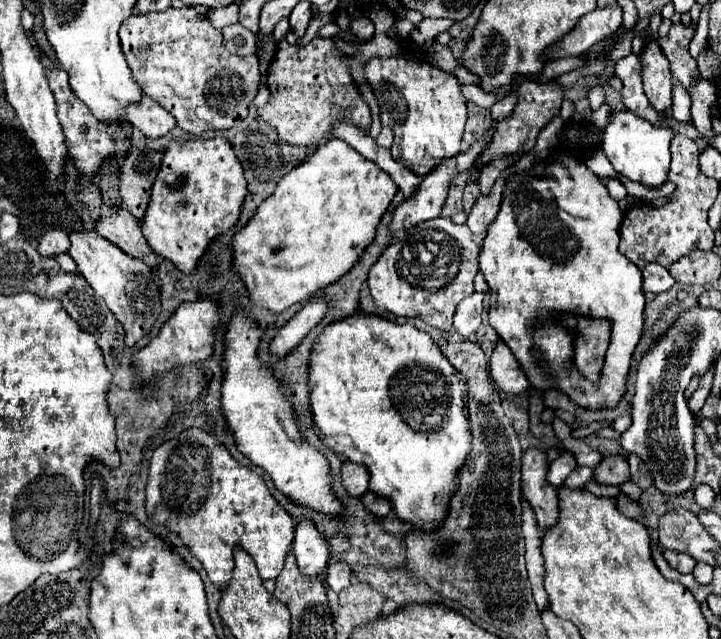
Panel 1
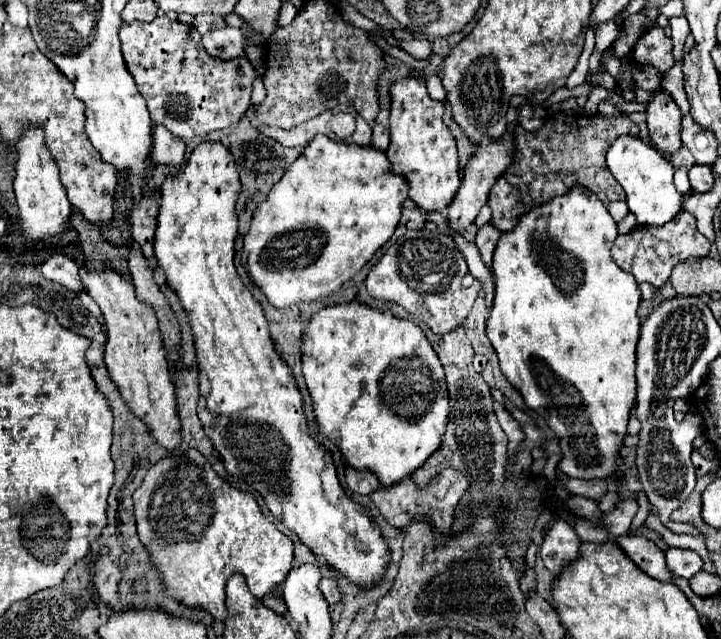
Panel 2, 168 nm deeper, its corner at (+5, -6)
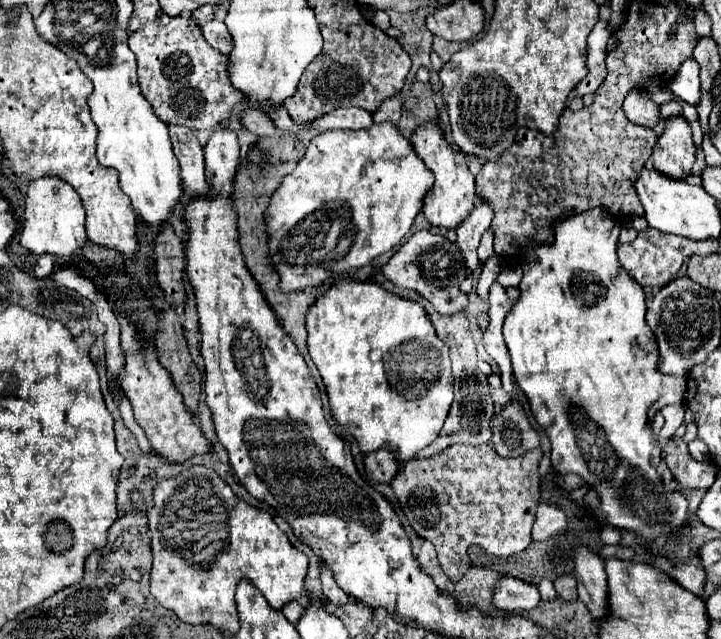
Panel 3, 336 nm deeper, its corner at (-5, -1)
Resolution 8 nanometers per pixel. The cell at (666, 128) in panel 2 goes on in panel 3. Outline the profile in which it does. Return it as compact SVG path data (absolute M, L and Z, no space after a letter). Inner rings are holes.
M670 118L652 152L652 168L668 178L688 178L696 160L692 128L686 118Z

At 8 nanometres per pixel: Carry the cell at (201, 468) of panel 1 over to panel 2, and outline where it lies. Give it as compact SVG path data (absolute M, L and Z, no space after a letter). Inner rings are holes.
M186 451L176 457L168 455L166 459L160 459L160 463L154 463L132 499L138 537L152 553L156 567L164 573L168 593L174 599L184 601L186 605L202 605L206 611L212 613L212 617L220 621L226 619L224 585L228 577L242 573L246 577L250 593L256 599L262 599L266 593L272 591L274 585L280 585L292 569L292 539L278 531L278 527L264 517L250 491L240 491L224 481L212 469L208 459L200 455L200 451Z

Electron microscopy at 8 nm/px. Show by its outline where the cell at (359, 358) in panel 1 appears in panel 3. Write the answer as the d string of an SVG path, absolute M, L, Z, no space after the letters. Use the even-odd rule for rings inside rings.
M338 278L334 280L334 284L310 306L308 314L306 314L306 330L308 330L308 352L310 352L310 358L312 362L316 364L320 376L322 376L322 382L326 386L326 394L328 394L328 400L330 400L330 412L332 412L332 418L344 426L350 434L354 434L354 438L358 440L358 446L362 452L374 452L374 450L380 450L380 448L390 448L398 460L406 462L410 458L416 456L418 450L426 448L430 442L434 442L434 438L438 436L444 420L446 420L446 414L450 410L450 404L452 404L452 384L454 384L454 376L452 376L452 370L450 370L450 356L448 356L448 346L436 336L434 332L434 326L426 314L426 310L422 308L420 302L412 302L412 300L404 300L388 290L384 290L378 282L374 280L358 280L358 278Z

